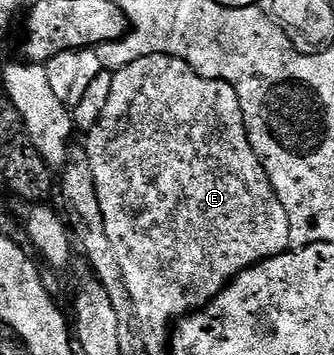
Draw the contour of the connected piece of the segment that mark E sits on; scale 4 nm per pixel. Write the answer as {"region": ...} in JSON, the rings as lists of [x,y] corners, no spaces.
{"region":[[[162,53],[140,58],[122,67],[113,72],[112,79],[109,103],[99,124],[90,132],[92,146],[88,149],[86,162],[96,177],[98,203],[101,204],[102,219],[106,223],[106,236],[110,239],[110,247],[114,247],[114,255],[118,255],[122,279],[126,279],[123,292],[132,300],[134,321],[144,321],[144,329],[148,329],[148,333],[160,333],[160,329],[171,330],[174,323],[211,305],[228,288],[228,284],[251,265],[257,265],[268,257],[276,257],[279,253],[289,252],[292,245],[290,219],[274,191],[260,157],[252,149],[234,87],[230,87],[225,81],[211,81],[200,77],[191,65],[187,65],[179,57],[169,57]]]}

